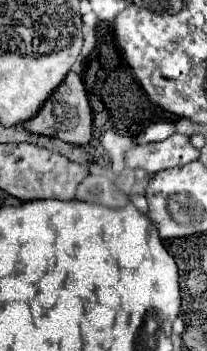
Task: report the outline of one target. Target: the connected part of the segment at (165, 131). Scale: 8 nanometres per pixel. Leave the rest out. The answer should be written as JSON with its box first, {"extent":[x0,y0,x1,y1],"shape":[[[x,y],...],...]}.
{"extent":[140,120,176,142],"shape":[[[162,120],[162,122],[152,122],[142,134],[140,134],[140,142],[162,142],[168,136],[176,134],[176,124],[172,120]]]}

